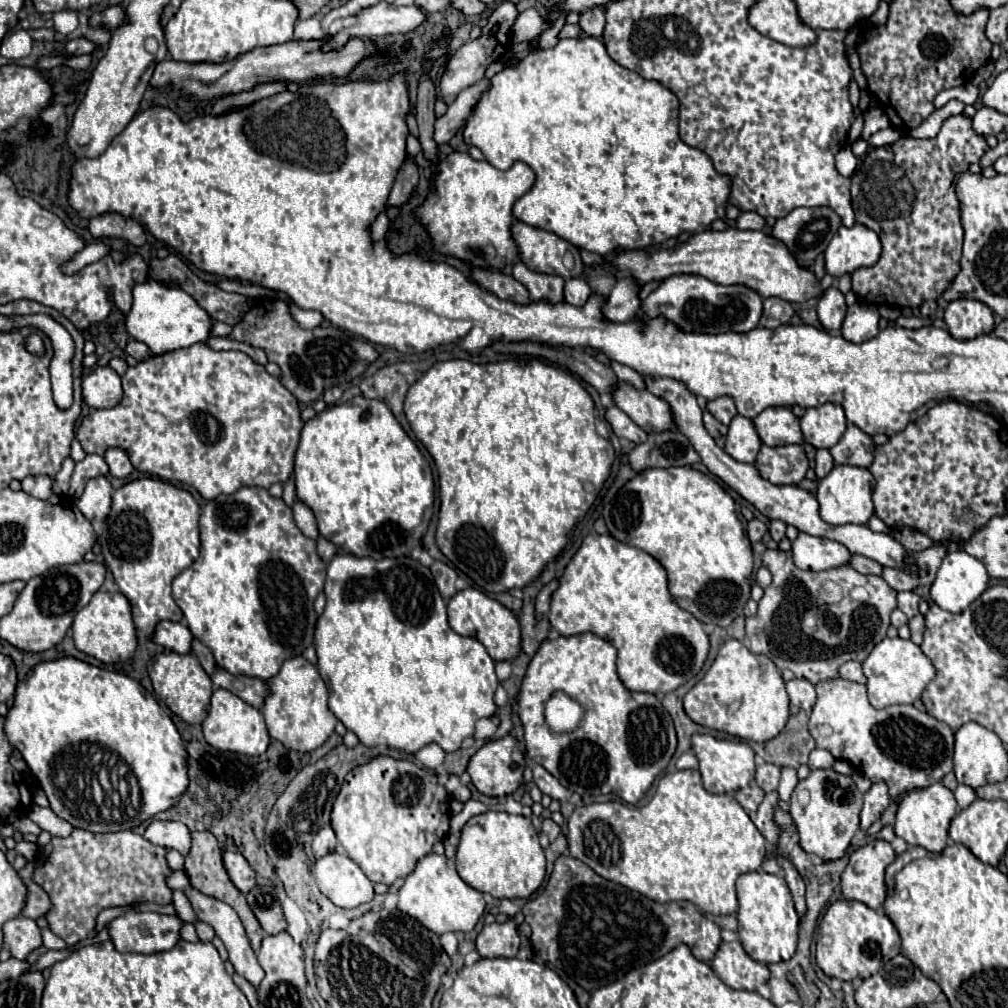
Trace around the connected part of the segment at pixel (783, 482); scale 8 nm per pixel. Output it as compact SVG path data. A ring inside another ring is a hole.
M803 444L789 446L765 446L759 450L755 462L759 474L777 486L797 486L809 468L809 460L805 456Z

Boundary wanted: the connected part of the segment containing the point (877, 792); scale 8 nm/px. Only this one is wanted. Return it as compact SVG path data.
M877 782L871 786L871 790L865 794L865 802L863 802L863 810L859 814L861 818L861 830L867 830L875 820L879 820L879 816L883 814L883 810L891 804L891 798L887 794L887 784Z

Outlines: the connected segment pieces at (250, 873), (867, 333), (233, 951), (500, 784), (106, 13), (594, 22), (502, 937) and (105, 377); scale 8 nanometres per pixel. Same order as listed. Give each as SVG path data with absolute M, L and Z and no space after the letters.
M223 852L223 862L225 862L225 868L227 868L233 884L243 894L247 894L255 886L255 878L257 878L255 870L249 866L249 862L239 852Z
M867 302L849 306L841 332L843 332L843 338L849 342L865 342L875 338L879 332L877 306Z
M181 870L171 872L171 874L165 878L165 882L167 882L167 886L169 886L171 890L183 890L183 892L187 892L187 898L189 898L189 902L191 902L191 906L193 906L197 918L199 918L201 922L211 924L213 930L215 930L215 934L223 940L223 944L225 944L225 948L227 948L227 952L229 952L229 960L231 960L231 964L235 966L235 972L241 974L245 980L249 980L249 982L253 984L253 988L259 988L261 980L265 978L265 972L263 972L263 968L261 968L259 962L257 962L257 956L255 956L255 952L253 952L253 948L251 948L251 944L249 944L249 940L247 940L245 928L243 928L243 924L241 924L237 912L235 912L229 904L225 904L225 902L221 902L221 900L215 900L215 898L211 898L211 896L205 896L205 894L201 894L199 890L191 888L191 884L189 884L185 872L181 872Z
M507 734L499 740L485 742L469 760L467 772L471 774L471 780L475 788L485 796L509 796L523 784L523 770L525 770L525 756L521 750L521 744L515 736Z
M109 6L101 14L93 14L89 22L91 26L105 26L109 30L115 30L119 24L123 24L123 16L125 16L123 6Z
M591 8L587 14L581 16L579 26L585 34L599 38L605 30L605 12L601 8Z
M519 916L509 918L505 924L485 924L477 936L477 950L481 958L515 958L519 950L519 924Z
M99 366L83 378L83 400L91 408L113 408L121 398L121 376L111 366Z

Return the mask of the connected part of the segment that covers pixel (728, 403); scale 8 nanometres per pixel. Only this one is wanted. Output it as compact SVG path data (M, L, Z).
M721 396L721 398L715 398L715 400L707 402L707 410L709 410L717 420L721 420L725 426L729 426L729 422L733 420L733 416L737 414L735 402L733 402L731 396Z

